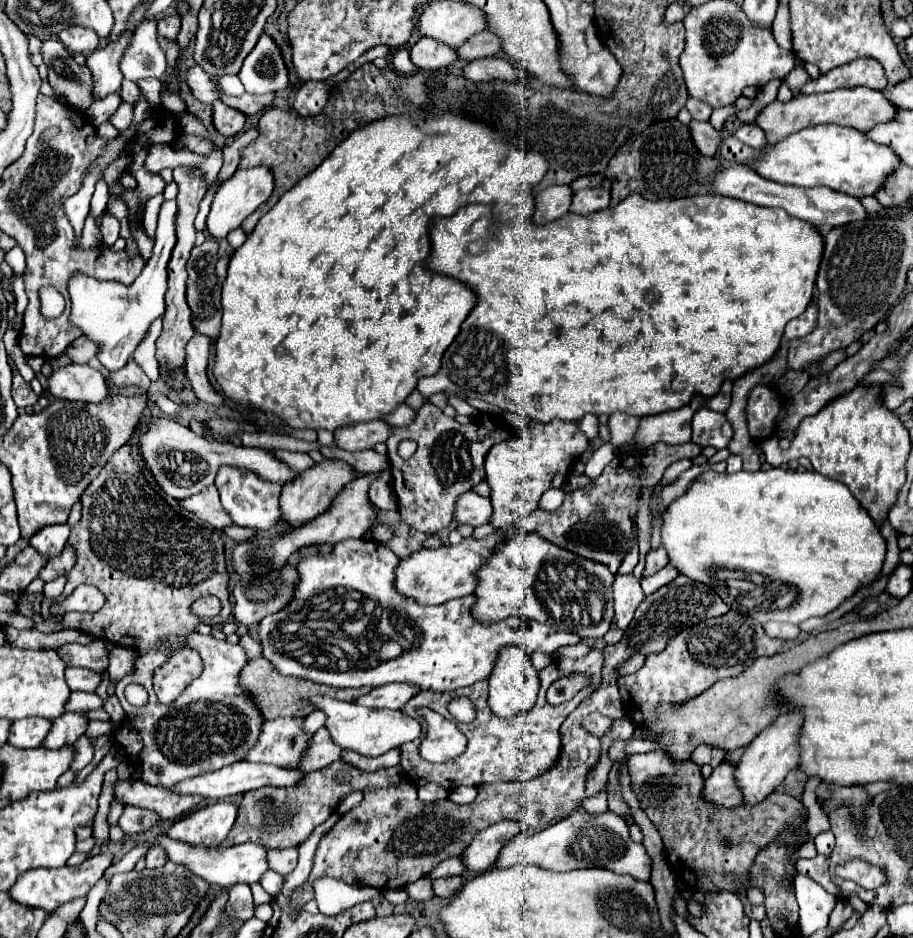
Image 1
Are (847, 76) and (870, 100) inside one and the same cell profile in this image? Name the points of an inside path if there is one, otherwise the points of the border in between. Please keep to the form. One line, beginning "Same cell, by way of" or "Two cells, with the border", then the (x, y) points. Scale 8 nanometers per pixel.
Two cells, with the border (813, 93), (826, 93), (836, 91), (837, 89), (852, 89), (860, 86), (883, 92)

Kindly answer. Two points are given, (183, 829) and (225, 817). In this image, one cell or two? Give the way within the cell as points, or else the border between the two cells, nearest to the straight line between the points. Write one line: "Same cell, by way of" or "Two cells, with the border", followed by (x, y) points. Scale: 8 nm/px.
Same cell, by way of (219, 811)

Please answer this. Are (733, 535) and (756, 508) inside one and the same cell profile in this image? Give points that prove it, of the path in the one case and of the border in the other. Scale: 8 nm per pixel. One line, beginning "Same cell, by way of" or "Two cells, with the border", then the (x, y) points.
Same cell, by way of (743, 520)

